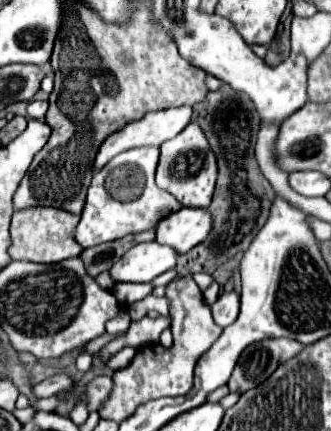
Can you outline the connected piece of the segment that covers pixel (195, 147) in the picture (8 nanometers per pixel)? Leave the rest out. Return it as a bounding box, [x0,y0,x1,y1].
[156,123,216,209]

